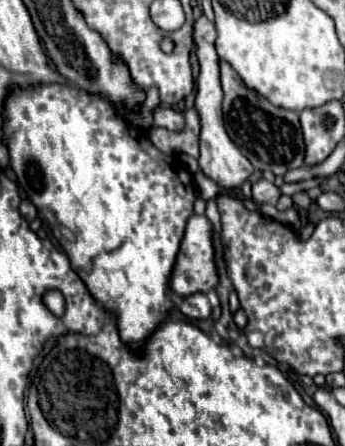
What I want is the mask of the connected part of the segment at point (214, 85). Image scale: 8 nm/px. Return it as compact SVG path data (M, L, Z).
M201 16L195 22L193 38L195 38L195 44L197 44L197 58L199 58L199 66L201 66L201 72L199 72L199 78L197 78L199 92L197 92L197 98L195 98L197 112L201 114L201 156L197 160L199 162L199 170L207 178L217 182L219 188L235 190L235 188L243 186L243 182L253 174L255 168L241 154L241 150L237 150L237 146L227 136L225 126L223 126L223 114L221 114L221 98L223 98L223 94L221 94L221 82L219 82L219 56L215 52L215 38L217 38L215 26L205 16Z

